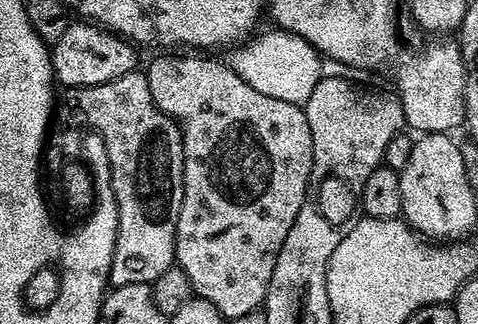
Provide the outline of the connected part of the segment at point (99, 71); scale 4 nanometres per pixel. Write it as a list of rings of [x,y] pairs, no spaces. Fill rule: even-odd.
[[[73,20],[70,21],[67,32],[63,32],[63,36],[59,36],[59,40],[52,43],[53,76],[60,85],[62,82],[62,87],[70,90],[95,84],[107,84],[107,80],[115,80],[124,74],[132,74],[138,69],[137,50],[138,47],[134,43],[119,34],[112,33],[88,20]]]

